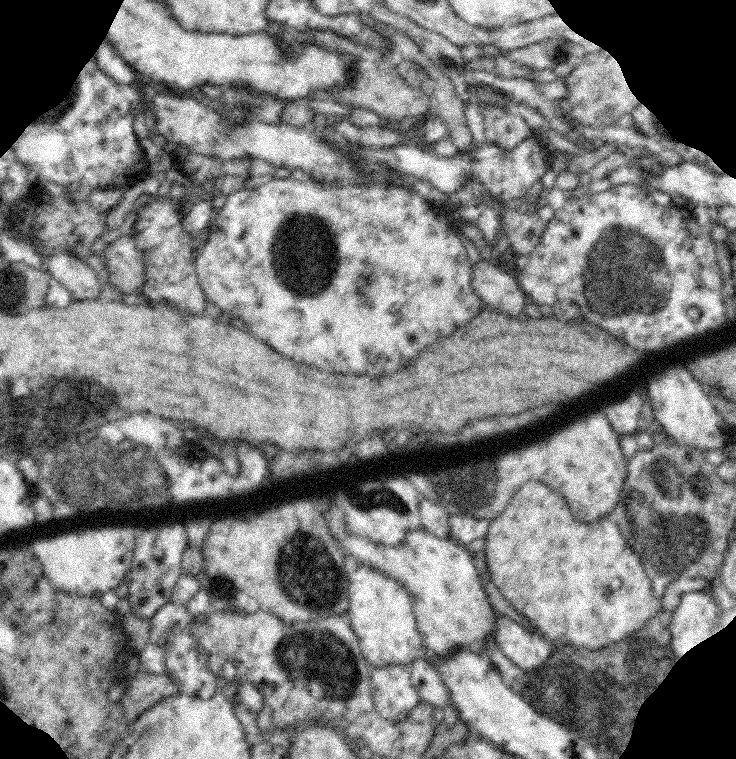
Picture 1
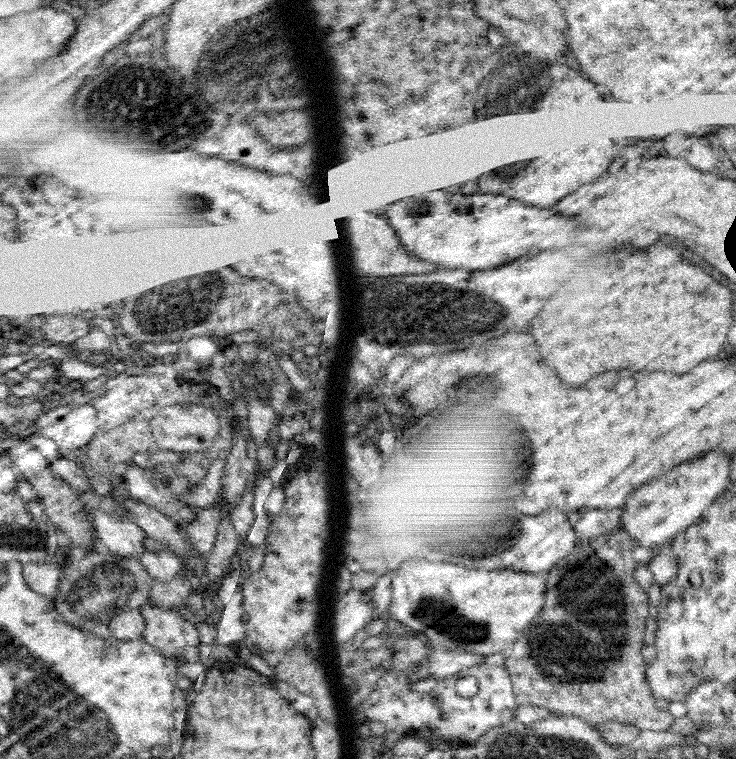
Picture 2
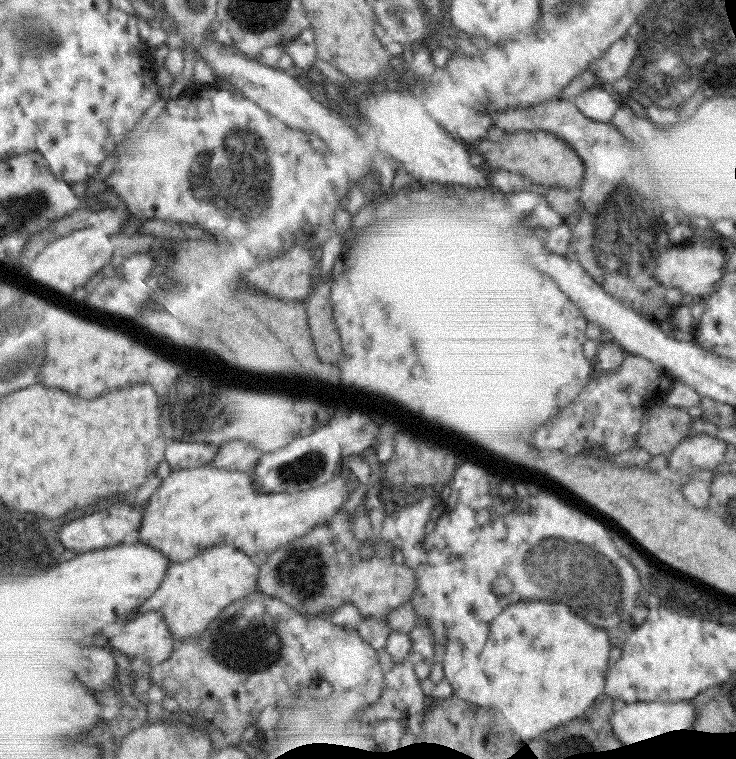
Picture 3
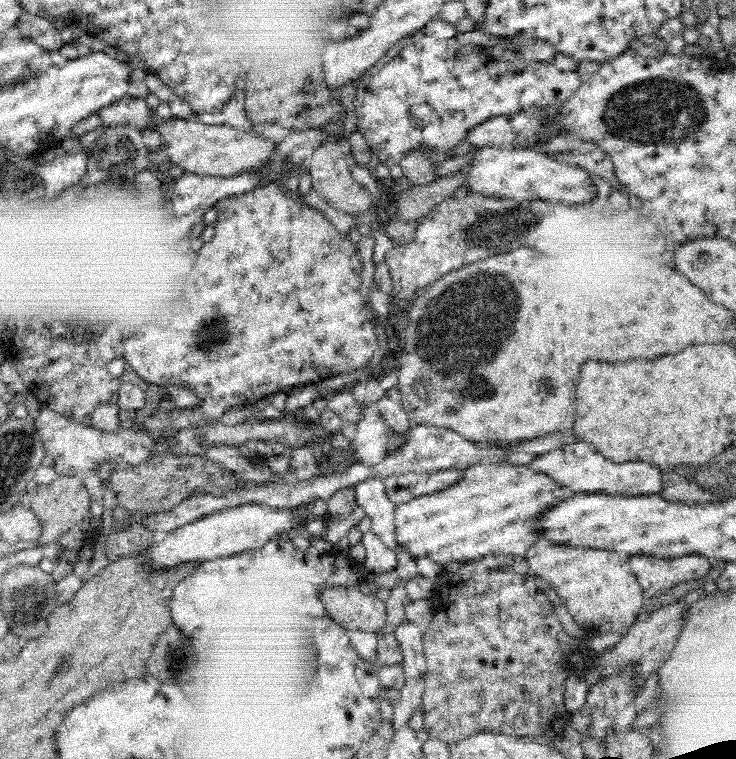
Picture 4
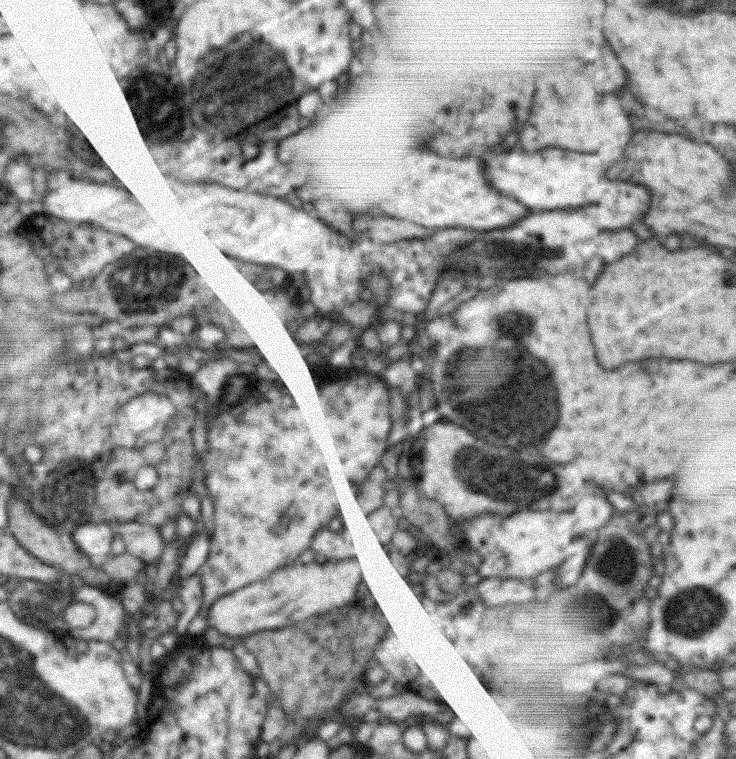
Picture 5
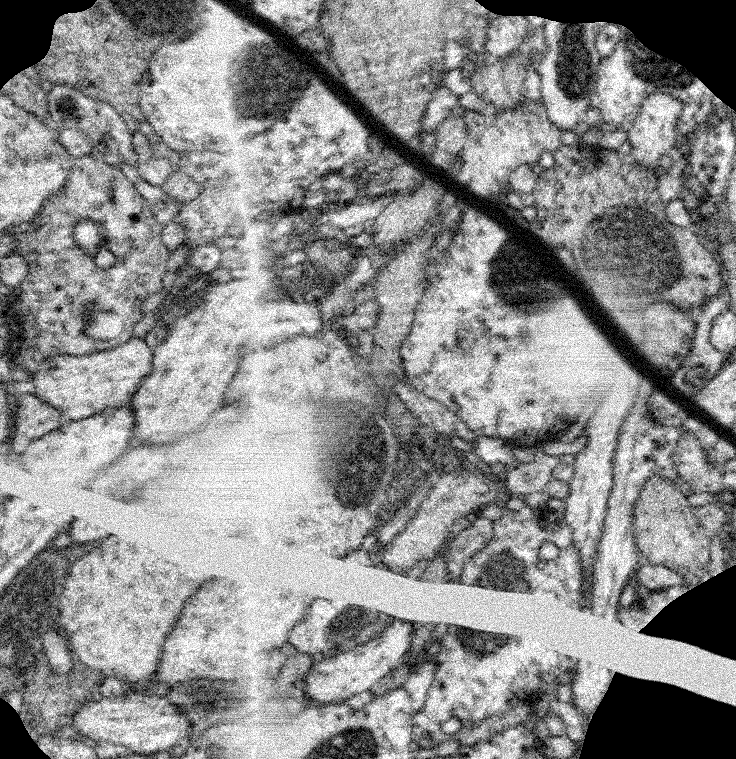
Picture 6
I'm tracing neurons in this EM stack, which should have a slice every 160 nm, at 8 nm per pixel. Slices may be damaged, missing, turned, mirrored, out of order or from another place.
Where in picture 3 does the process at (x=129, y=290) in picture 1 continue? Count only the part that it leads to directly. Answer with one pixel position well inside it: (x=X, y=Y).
(x=664, y=429)

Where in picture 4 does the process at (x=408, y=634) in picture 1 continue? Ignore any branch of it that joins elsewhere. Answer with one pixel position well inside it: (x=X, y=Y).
(x=597, y=587)

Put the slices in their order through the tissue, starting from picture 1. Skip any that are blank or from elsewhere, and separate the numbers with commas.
1, 3, 6, 4, 5, 2

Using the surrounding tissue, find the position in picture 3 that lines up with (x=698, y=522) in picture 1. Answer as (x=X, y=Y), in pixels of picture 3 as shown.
(x=1, y=313)

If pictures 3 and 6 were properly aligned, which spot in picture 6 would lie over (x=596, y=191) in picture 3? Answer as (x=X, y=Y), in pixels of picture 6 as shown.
(x=655, y=300)

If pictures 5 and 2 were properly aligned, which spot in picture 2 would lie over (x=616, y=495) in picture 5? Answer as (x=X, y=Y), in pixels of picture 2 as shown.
(x=591, y=522)

